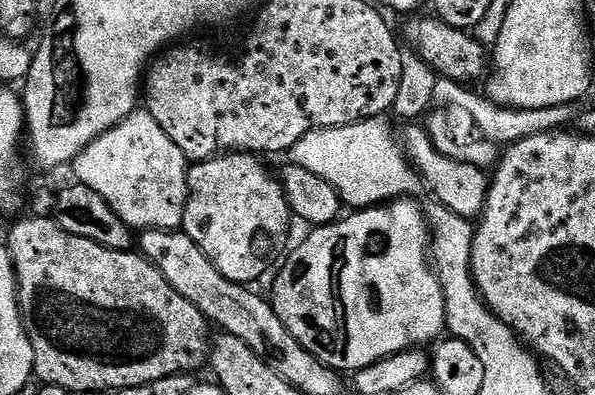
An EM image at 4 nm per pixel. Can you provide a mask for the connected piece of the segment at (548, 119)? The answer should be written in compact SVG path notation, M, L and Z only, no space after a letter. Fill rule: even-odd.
M443 77L437 78L434 87L434 103L440 107L449 107L472 116L475 130L487 140L497 145L511 145L526 137L538 136L544 132L567 128L571 120L577 118L578 109L575 104L562 106L536 107L534 110L510 108L497 104L483 94L476 94L461 83Z

